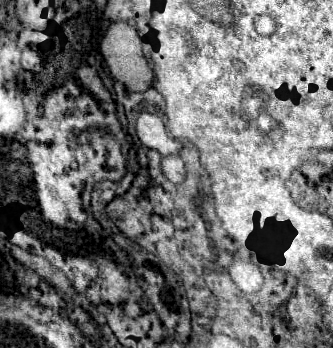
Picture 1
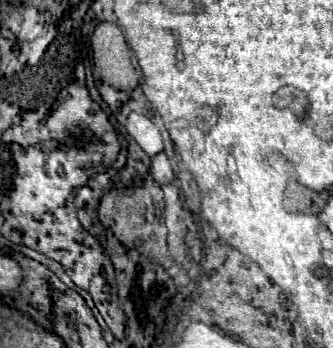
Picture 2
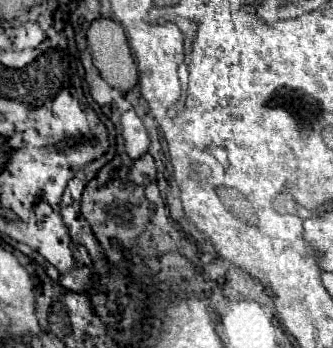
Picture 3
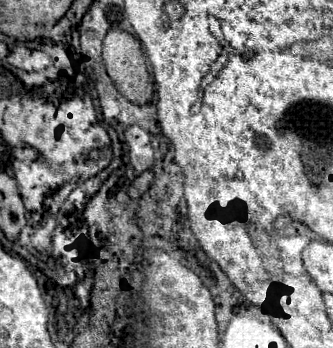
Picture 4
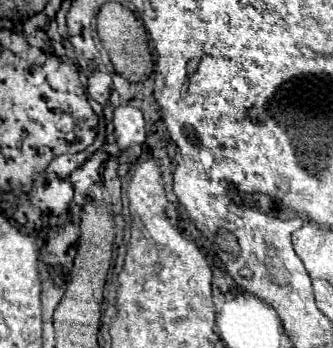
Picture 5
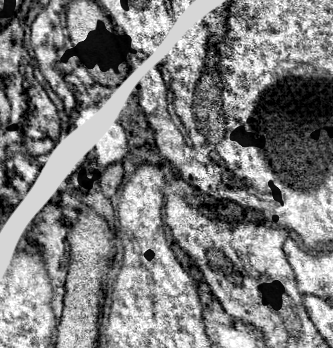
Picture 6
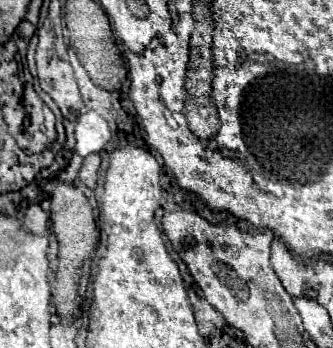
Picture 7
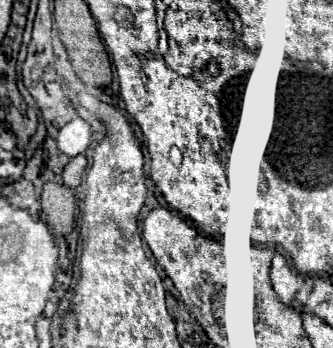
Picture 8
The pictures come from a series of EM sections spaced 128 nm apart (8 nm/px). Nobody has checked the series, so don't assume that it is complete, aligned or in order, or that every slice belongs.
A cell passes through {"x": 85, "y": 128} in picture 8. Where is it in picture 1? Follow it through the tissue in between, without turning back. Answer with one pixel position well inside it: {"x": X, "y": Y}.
{"x": 151, "y": 131}

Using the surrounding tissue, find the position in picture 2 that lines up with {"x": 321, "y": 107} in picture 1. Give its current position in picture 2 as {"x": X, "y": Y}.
{"x": 315, "y": 106}

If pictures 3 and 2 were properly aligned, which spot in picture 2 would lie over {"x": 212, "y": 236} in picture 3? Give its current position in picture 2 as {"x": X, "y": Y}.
{"x": 215, "y": 237}

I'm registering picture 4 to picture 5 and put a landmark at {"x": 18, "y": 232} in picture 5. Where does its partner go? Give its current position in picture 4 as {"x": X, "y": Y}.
{"x": 18, "y": 263}

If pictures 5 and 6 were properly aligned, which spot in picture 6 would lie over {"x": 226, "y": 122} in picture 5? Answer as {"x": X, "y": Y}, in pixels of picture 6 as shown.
{"x": 220, "y": 138}

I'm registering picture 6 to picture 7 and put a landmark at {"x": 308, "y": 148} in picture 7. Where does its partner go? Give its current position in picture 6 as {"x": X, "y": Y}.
{"x": 317, "y": 155}

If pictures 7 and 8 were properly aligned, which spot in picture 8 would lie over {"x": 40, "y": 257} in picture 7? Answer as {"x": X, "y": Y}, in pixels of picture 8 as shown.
{"x": 33, "y": 255}

